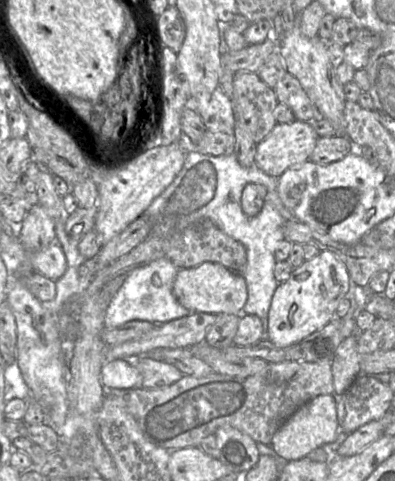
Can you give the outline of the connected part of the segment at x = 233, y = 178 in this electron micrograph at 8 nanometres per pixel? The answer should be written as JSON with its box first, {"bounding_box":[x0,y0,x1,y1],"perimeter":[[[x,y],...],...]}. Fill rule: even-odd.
{"bounding_box":[145,151,294,340],"perimeter":[[[195,151],[187,152],[182,169],[172,183],[152,202],[145,212],[152,226],[169,227],[173,230],[182,230],[186,226],[203,219],[211,220],[225,234],[240,242],[246,249],[247,264],[242,273],[247,286],[247,301],[243,308],[243,314],[254,314],[262,320],[262,340],[269,338],[269,310],[278,281],[274,276],[276,265],[275,250],[285,239],[283,226],[286,220],[294,218],[289,210],[281,202],[277,193],[277,179],[264,173],[255,165],[243,167],[234,154],[226,156],[211,156]],[[248,184],[259,184],[265,187],[266,197],[261,211],[254,217],[244,214],[241,208],[241,196]]]}

